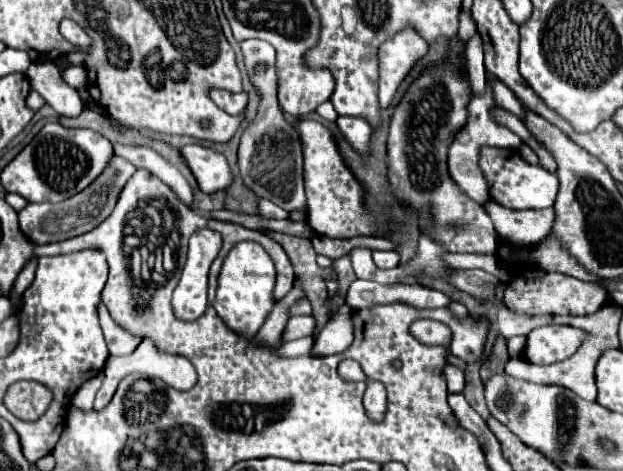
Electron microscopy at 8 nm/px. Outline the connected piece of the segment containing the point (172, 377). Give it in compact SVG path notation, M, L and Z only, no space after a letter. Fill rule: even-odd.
M144 339L133 354L121 356L121 358L109 356L109 360L107 360L107 364L105 364L105 370L103 370L105 380L103 380L103 384L101 384L99 392L97 392L93 408L95 410L105 408L105 404L113 398L113 394L115 394L119 382L123 380L123 376L127 376L127 374L131 374L131 372L145 372L145 374L149 374L149 376L157 376L157 378L161 378L163 382L167 382L169 386L173 386L173 388L177 388L177 390L189 390L189 388L193 388L195 382L197 382L195 368L191 366L191 362L187 362L185 356L160 352L151 339Z

